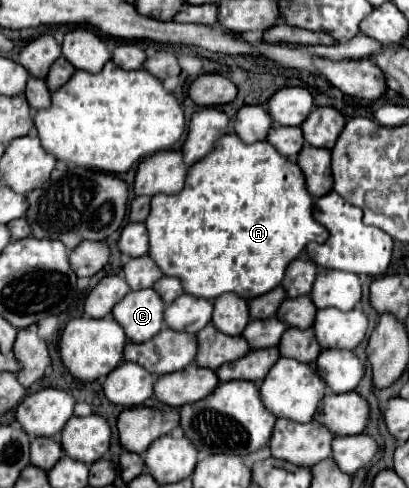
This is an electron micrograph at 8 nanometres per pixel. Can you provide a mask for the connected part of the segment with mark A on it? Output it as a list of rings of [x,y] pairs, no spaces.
[[[227,133],[223,135],[223,139],[219,139],[219,143],[215,145],[215,151],[211,151],[211,155],[203,157],[199,163],[195,163],[189,173],[187,173],[187,183],[185,183],[185,189],[177,195],[155,195],[151,199],[151,213],[145,221],[147,225],[147,231],[149,231],[149,255],[155,259],[155,263],[159,265],[159,269],[165,273],[165,275],[171,275],[171,277],[177,277],[181,279],[183,287],[187,293],[191,295],[197,295],[197,297],[203,297],[203,299],[217,299],[219,295],[223,293],[237,293],[241,295],[243,299],[255,299],[257,295],[265,295],[267,291],[275,289],[281,281],[283,281],[283,275],[285,275],[285,269],[291,261],[295,261],[307,247],[307,243],[315,241],[315,243],[325,243],[327,237],[329,237],[329,231],[317,223],[313,219],[313,197],[307,193],[307,185],[305,185],[305,175],[303,171],[299,169],[299,165],[283,155],[279,155],[279,151],[269,143],[269,141],[259,141],[259,143],[243,143],[235,133]]]

